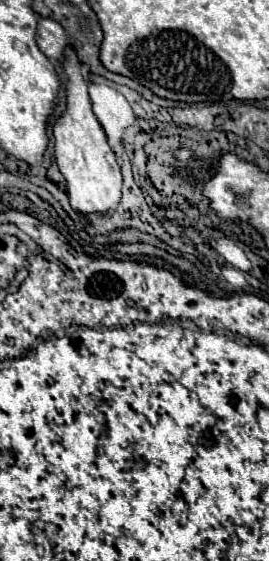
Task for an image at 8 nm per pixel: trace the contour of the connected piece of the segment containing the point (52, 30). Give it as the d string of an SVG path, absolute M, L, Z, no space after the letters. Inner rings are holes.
M38 19L36 43L38 43L40 51L46 57L50 57L50 61L56 63L62 59L62 51L68 41L64 37L64 29L60 27L60 23L56 23L52 19Z

